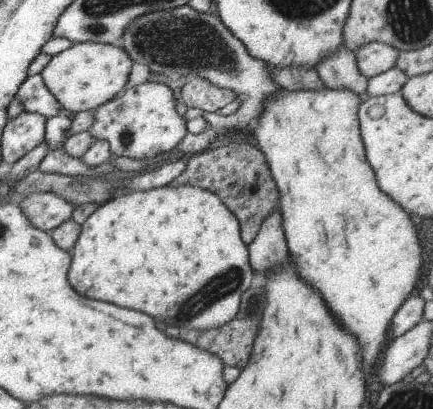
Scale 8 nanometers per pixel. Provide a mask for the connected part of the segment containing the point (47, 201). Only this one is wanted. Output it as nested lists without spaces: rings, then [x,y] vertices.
[[[52,192],[31,193],[24,199],[19,199],[17,203],[28,224],[46,234],[71,219],[75,209],[74,204]]]

